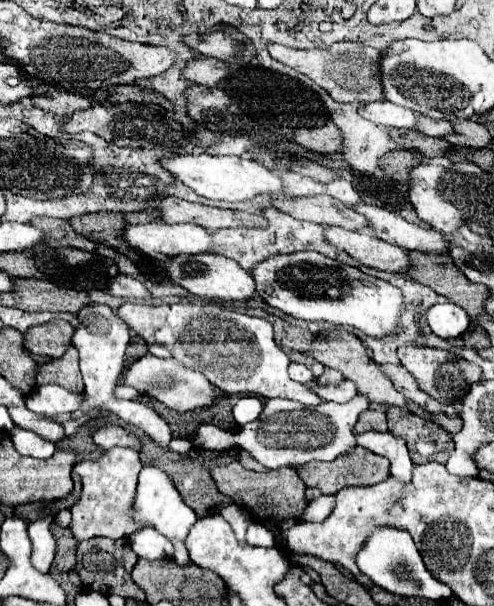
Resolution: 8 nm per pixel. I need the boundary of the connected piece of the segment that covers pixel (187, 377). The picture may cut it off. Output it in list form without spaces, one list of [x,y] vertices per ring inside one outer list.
[[[145,354],[143,358],[139,358],[137,362],[133,362],[127,368],[125,384],[137,388],[145,396],[151,396],[151,398],[163,402],[165,406],[169,406],[169,408],[173,408],[177,412],[187,412],[187,410],[195,410],[195,408],[207,406],[221,394],[221,390],[211,386],[209,380],[203,374],[181,366],[173,358],[171,360],[161,360],[161,358],[153,356],[153,354]]]

